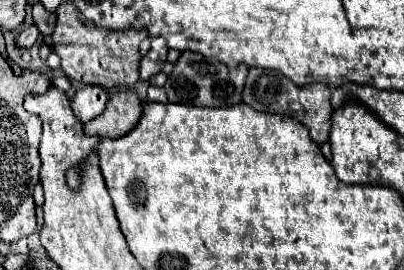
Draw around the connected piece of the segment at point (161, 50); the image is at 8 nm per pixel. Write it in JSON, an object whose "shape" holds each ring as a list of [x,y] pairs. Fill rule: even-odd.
{"shape":[[[153,38],[153,44],[151,44],[149,54],[141,60],[139,80],[145,80],[147,82],[151,76],[159,74],[163,70],[163,64],[165,64],[165,54],[167,54],[165,42],[157,42],[157,38]]]}

